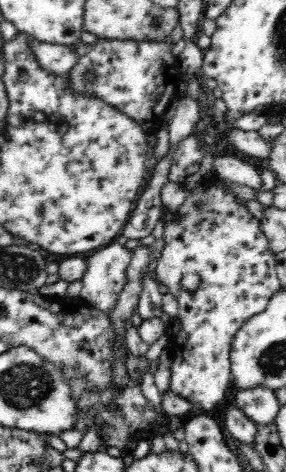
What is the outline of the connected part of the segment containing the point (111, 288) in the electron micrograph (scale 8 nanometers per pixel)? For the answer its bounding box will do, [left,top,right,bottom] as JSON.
[80,242,132,317]

